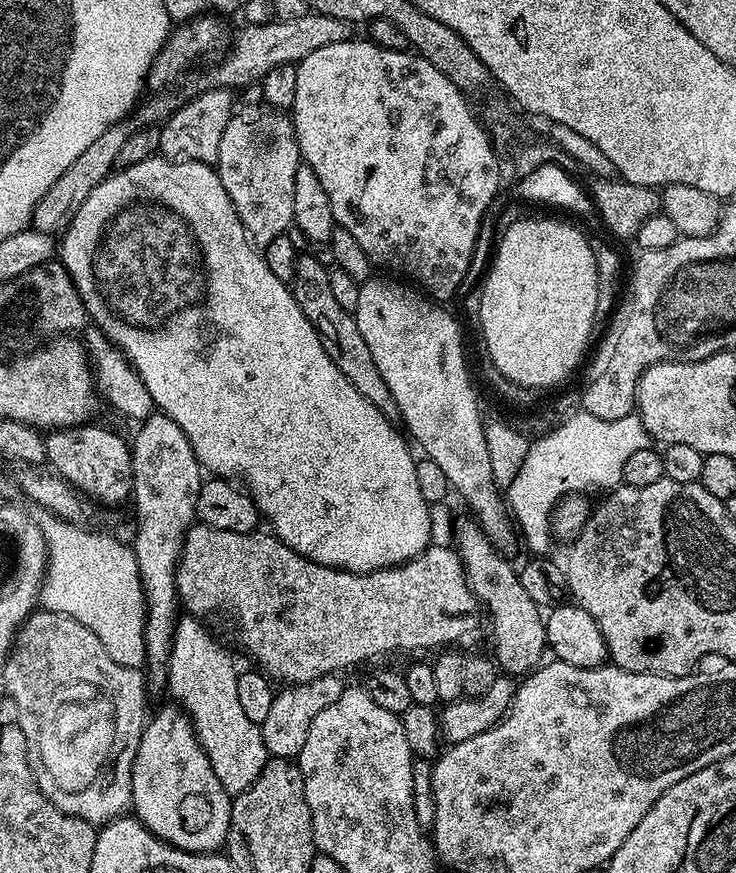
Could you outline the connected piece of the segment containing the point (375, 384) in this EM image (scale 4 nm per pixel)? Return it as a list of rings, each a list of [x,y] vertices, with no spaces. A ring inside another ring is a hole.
[[[297,255],[296,269],[290,281],[290,287],[298,306],[302,306],[302,314],[310,318],[310,326],[320,335],[322,346],[326,346],[326,354],[346,374],[346,382],[366,398],[388,420],[393,422],[400,420],[400,411],[394,402],[394,394],[390,394],[390,386],[386,386],[382,379],[382,373],[378,371],[378,366],[374,362],[374,354],[370,354],[370,346],[366,346],[366,338],[362,338],[362,330],[358,330],[358,322],[355,315],[347,312],[337,303],[333,297],[333,291],[330,287],[330,271],[316,256]]]

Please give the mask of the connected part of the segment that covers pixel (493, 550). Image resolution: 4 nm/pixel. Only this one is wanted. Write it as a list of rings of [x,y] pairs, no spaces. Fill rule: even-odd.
[[[468,514],[463,515],[457,515],[454,520],[454,547],[460,555],[473,596],[488,611],[488,632],[492,635],[493,644],[491,655],[501,673],[513,678],[523,677],[535,672],[545,659],[548,643],[545,617],[523,590],[517,569],[512,569],[511,562],[504,560],[505,553],[493,546],[487,534],[480,529],[479,520]]]

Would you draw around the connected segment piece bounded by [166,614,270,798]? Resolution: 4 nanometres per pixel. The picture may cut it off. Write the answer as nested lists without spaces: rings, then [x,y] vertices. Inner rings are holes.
[[[184,614],[177,619],[172,649],[168,659],[167,691],[172,691],[173,701],[179,702],[188,719],[192,721],[192,729],[196,731],[196,740],[202,746],[206,758],[210,758],[210,766],[214,774],[218,774],[218,782],[222,782],[222,790],[229,797],[235,798],[245,792],[262,774],[269,762],[266,742],[262,740],[259,724],[250,722],[238,702],[238,668],[232,665],[228,652],[204,629],[205,621],[191,614]]]

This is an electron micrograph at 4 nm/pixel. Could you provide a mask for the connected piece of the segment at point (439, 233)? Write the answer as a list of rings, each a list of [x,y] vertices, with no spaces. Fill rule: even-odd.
[[[353,38],[346,42],[334,42],[334,46],[322,46],[322,50],[314,50],[314,54],[296,64],[298,90],[294,90],[294,98],[290,101],[290,115],[296,128],[300,158],[314,170],[314,174],[318,174],[318,182],[322,182],[322,190],[326,190],[326,198],[330,198],[330,210],[334,210],[337,225],[354,234],[354,242],[366,250],[377,269],[389,268],[392,271],[389,273],[419,286],[433,301],[448,302],[444,300],[450,299],[459,290],[460,283],[468,280],[468,267],[476,249],[480,223],[484,216],[489,215],[488,207],[500,188],[500,164],[496,161],[498,152],[485,125],[476,121],[468,105],[469,97],[460,91],[458,85],[450,82],[442,70],[423,60],[419,54],[386,50],[373,44],[371,39],[363,39]]]

